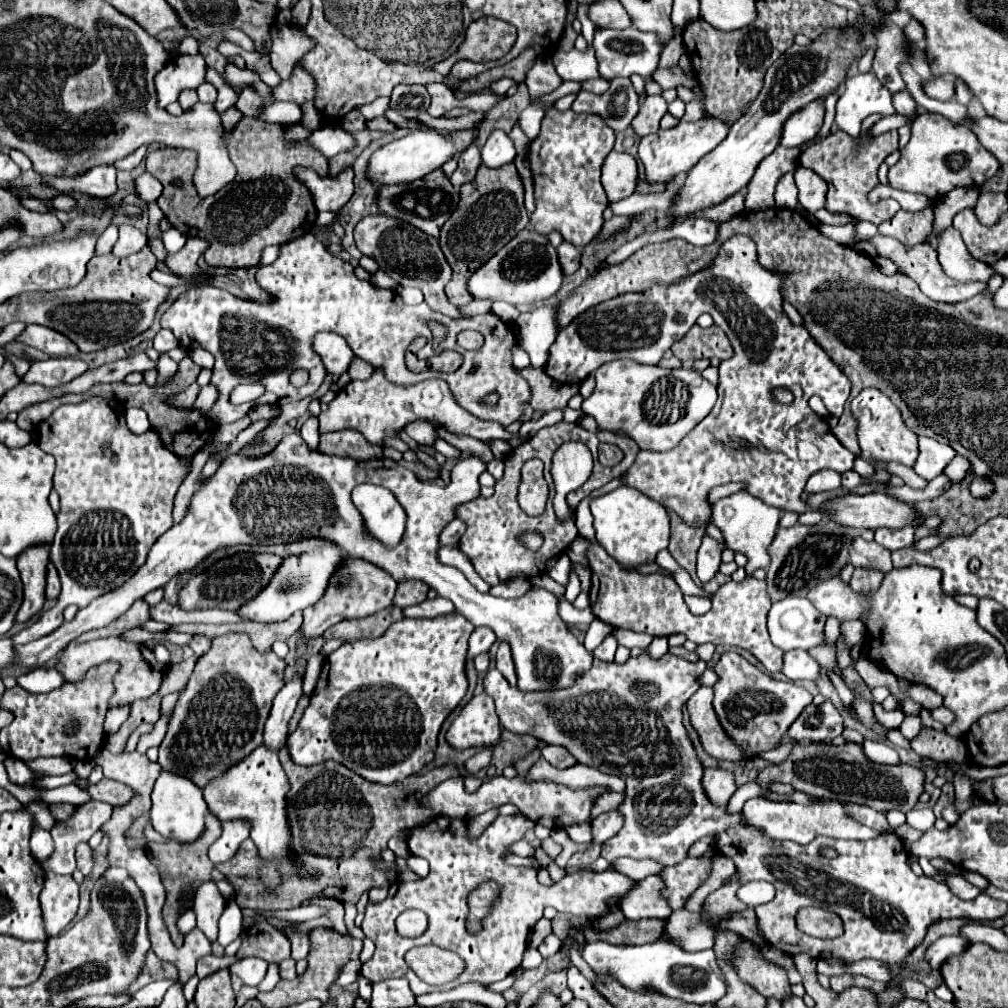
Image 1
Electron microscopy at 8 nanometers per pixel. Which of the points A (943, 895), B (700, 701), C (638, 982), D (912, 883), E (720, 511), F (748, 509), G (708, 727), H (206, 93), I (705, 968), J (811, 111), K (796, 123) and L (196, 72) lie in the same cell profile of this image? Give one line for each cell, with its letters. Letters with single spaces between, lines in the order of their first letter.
A D
B G
C I
E F
H
J K
L

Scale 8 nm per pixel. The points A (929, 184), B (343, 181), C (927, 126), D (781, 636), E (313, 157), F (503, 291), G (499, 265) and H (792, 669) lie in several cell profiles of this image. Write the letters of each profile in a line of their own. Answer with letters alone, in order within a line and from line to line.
A C
B
D
E
F G
H

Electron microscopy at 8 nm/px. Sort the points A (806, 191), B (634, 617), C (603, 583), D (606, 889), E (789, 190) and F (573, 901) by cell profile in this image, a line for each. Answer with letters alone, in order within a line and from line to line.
A
B C
D F
E

